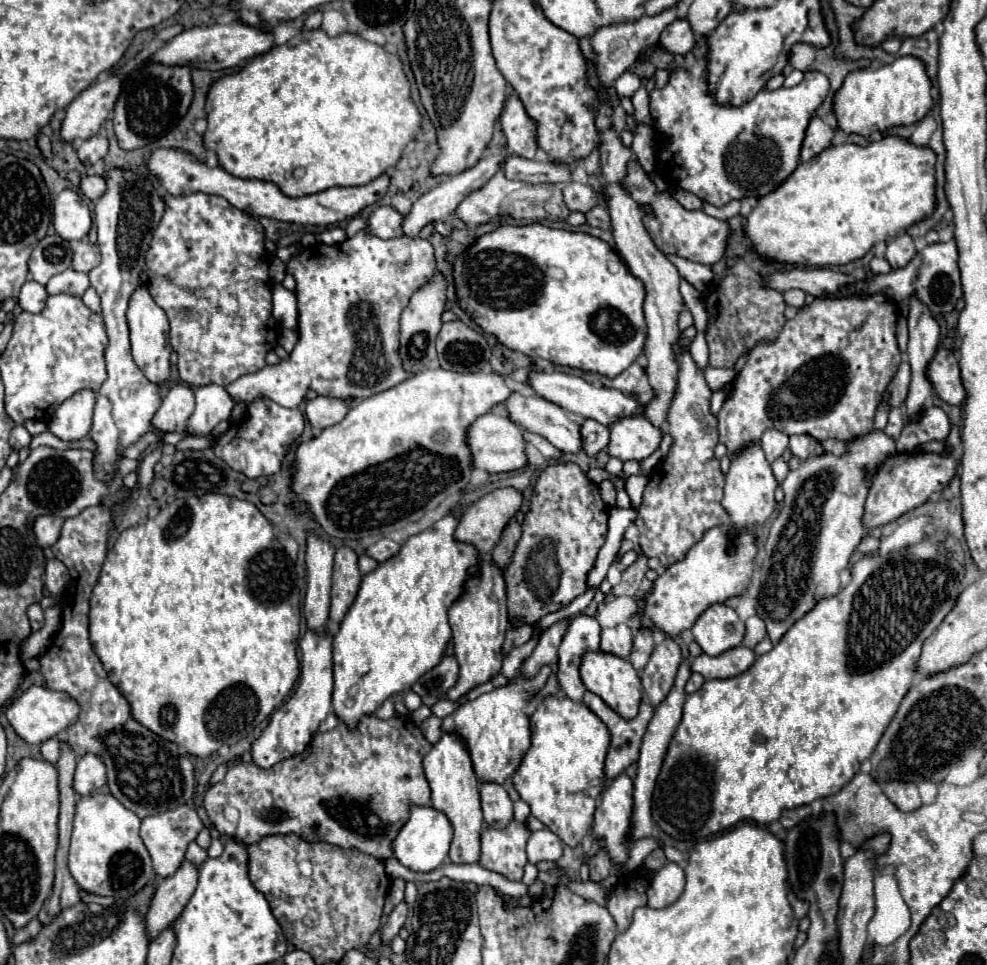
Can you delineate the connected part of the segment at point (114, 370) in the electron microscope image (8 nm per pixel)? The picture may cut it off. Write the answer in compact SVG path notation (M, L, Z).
M115 169L105 173L107 191L95 203L95 223L99 233L99 249L101 249L101 263L89 271L91 285L97 289L101 297L101 315L105 319L109 347L105 351L107 361L107 379L97 391L95 413L93 413L93 427L91 439L97 443L95 451L95 473L103 477L103 469L121 457L121 451L135 441L139 441L149 429L155 411L161 405L159 385L151 383L143 371L135 365L129 349L129 327L127 327L127 301L139 285L139 275L145 265L147 245L151 243L151 233L157 229L165 205L159 197L157 189L153 189L151 181L139 177L131 171Z

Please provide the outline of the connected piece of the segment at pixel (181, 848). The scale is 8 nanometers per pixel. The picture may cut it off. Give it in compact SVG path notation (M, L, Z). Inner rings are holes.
M179 805L165 813L149 815L145 819L141 819L141 839L153 859L153 869L159 877L169 877L171 873L175 873L175 869L179 869L179 865L185 859L187 845L191 841L195 841L195 837L199 835L201 829L203 829L203 821L199 819L197 811L187 805Z

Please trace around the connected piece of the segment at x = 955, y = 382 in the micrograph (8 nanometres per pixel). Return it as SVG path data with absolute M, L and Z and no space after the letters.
M939 349L931 361L931 383L935 385L935 393L949 405L965 403L965 387L961 383L961 369L955 355L947 349Z

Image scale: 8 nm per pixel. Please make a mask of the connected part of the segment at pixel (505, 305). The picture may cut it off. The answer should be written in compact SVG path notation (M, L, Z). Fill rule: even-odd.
M503 225L479 237L455 259L455 285L459 305L485 331L495 335L507 349L521 351L531 359L547 359L555 365L617 377L643 351L647 325L643 317L645 285L631 275L623 259L601 239L587 233L531 225Z

